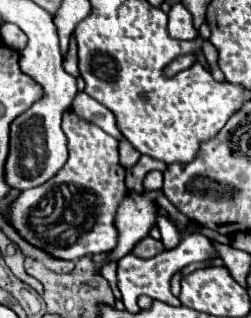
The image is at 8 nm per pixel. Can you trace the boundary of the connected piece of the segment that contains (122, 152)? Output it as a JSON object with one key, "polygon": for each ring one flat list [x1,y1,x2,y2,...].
{"polygon":[[119,140,119,160,121,160,123,168,131,168,139,160,139,156,141,154,127,140]]}

